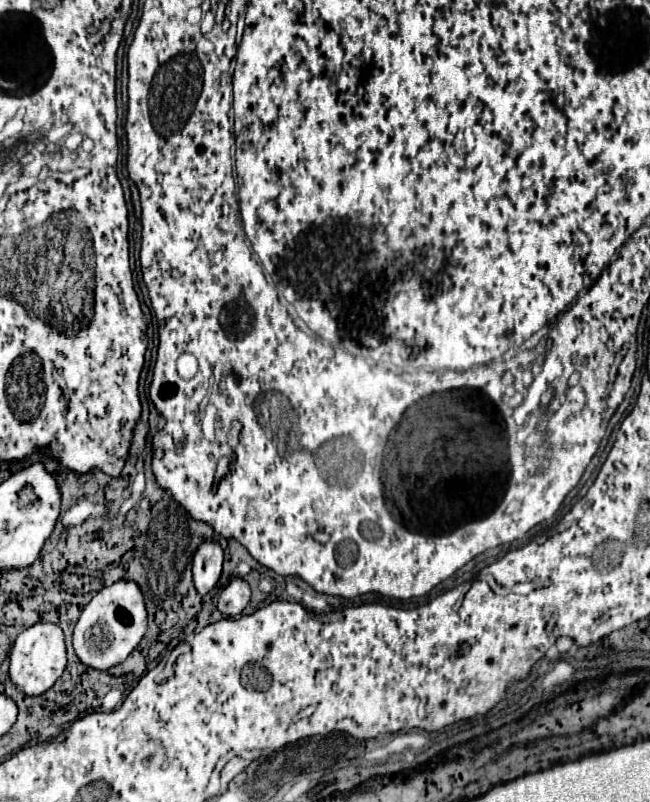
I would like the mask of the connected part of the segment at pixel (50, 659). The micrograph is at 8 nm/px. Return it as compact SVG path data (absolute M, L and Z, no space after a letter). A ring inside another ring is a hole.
M35 623L15 639L9 655L9 679L29 697L43 695L61 677L61 673L65 671L65 663L67 657L63 631L53 623Z

